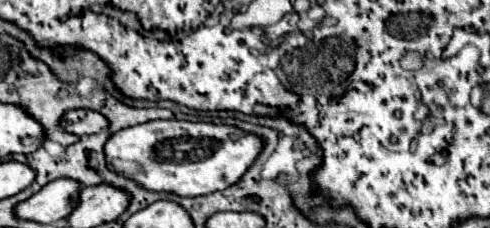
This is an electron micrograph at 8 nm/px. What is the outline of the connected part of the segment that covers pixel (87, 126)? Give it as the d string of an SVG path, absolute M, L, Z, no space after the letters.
M89 109L67 111L67 113L61 117L61 127L63 127L67 133L73 133L73 135L99 133L99 131L105 129L107 125L109 125L109 121L105 121L105 117L101 117L101 113L89 111Z

